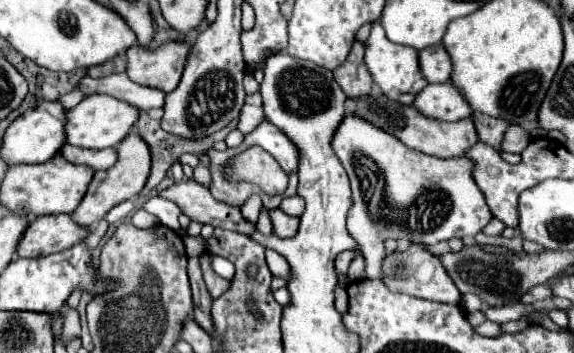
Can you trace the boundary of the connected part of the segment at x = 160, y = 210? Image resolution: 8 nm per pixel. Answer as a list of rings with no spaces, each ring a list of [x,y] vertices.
[[[149,197],[145,203],[143,203],[143,209],[153,213],[161,225],[169,227],[169,229],[175,229],[177,231],[177,217],[181,215],[181,211],[177,209],[177,205],[173,205],[171,201],[167,199],[161,199],[161,197]]]

